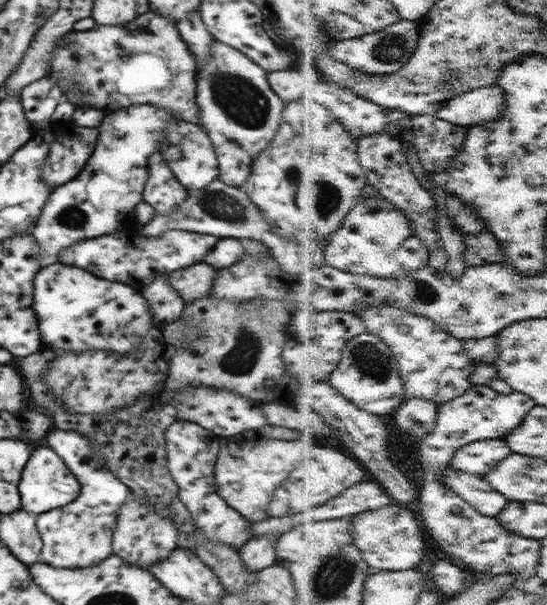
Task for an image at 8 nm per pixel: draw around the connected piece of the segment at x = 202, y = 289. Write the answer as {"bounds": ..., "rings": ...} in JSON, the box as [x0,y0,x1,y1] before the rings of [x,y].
{"bounds":[168,262,219,304],"rings":[[[204,262],[184,267],[170,272],[168,284],[186,304],[191,303],[195,299],[207,297],[219,270]]]}

